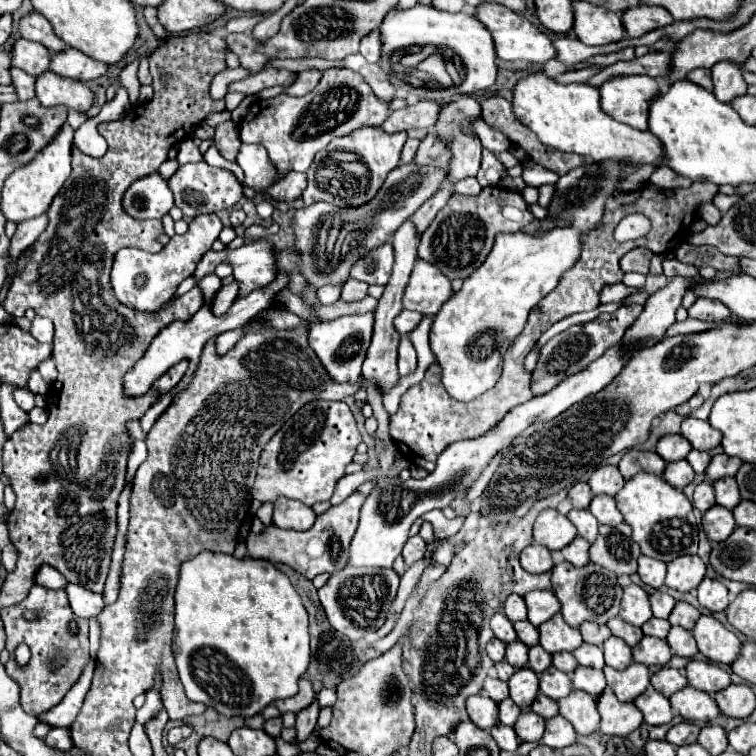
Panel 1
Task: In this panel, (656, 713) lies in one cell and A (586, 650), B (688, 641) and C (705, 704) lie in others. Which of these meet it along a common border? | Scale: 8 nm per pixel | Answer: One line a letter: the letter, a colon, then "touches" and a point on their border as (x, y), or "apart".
A: apart
B: apart
C: touches (671, 707)

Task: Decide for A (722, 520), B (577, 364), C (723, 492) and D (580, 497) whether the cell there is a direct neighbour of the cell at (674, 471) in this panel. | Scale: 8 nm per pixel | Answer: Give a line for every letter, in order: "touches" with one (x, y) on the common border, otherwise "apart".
A: apart
B: apart
C: apart
D: apart

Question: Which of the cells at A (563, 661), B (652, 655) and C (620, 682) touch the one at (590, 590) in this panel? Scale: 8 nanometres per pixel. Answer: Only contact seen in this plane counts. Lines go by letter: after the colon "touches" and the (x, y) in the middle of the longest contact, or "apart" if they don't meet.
A: apart
B: apart
C: apart

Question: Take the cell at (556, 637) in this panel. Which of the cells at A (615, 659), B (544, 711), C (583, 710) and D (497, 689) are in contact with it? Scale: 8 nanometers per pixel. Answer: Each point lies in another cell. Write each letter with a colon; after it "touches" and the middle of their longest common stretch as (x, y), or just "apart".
A: apart
B: apart
C: apart
D: apart

